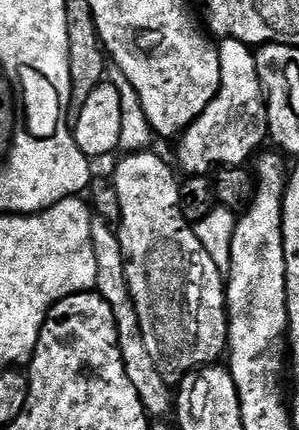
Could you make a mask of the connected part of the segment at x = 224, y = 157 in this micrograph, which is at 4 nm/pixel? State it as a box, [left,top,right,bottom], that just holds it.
[175,39,268,176]

